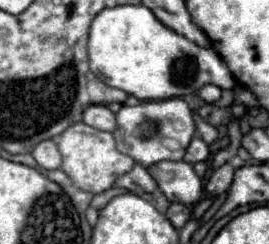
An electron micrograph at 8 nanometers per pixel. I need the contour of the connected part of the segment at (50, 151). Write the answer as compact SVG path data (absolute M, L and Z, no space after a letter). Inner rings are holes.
M43 140L41 144L37 144L33 150L33 158L45 170L57 170L61 166L61 154L55 140Z

